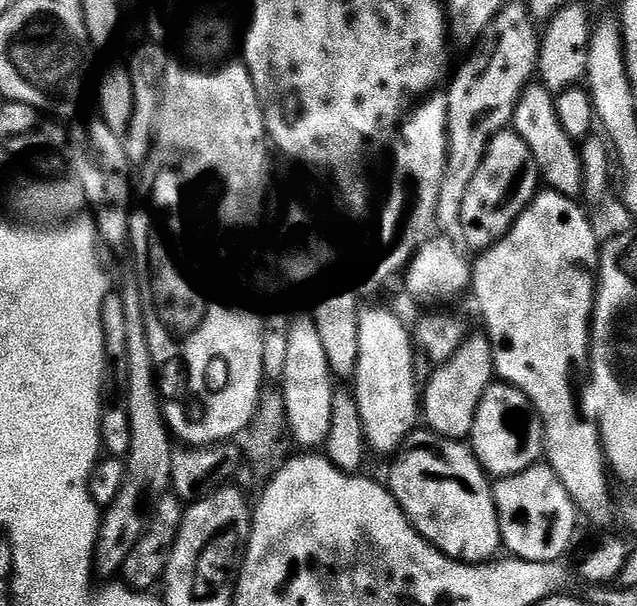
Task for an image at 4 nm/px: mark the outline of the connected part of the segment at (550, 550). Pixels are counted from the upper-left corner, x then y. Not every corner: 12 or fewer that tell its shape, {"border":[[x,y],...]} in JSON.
{"border":[[544,464],[495,483],[509,555],[560,562],[576,538],[570,492]]}

